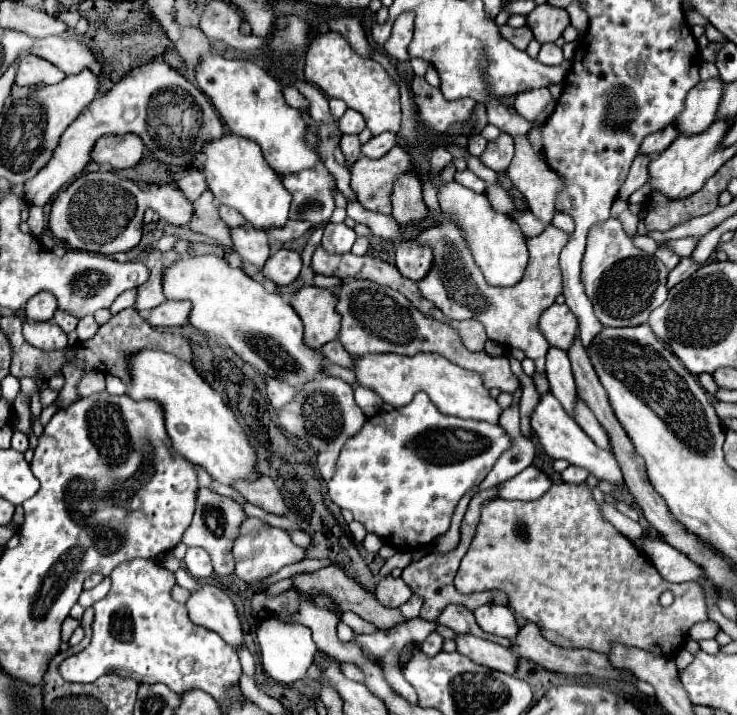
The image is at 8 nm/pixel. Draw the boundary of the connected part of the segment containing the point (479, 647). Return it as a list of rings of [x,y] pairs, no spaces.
[[[456,634],[456,650],[470,658],[476,664],[488,666],[492,670],[500,670],[506,674],[516,672],[516,662],[518,658],[510,648],[504,648],[492,640],[472,636],[472,634]]]

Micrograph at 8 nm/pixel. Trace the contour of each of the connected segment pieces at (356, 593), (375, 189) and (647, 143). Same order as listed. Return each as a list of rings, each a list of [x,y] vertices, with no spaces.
[[[334,564],[324,566],[320,570],[314,570],[314,572],[294,574],[292,576],[292,582],[294,582],[294,588],[296,590],[300,590],[304,594],[324,594],[324,596],[328,596],[334,602],[334,606],[340,612],[348,612],[350,610],[350,612],[358,614],[360,618],[364,618],[366,622],[372,622],[378,628],[390,628],[394,624],[404,622],[404,618],[402,618],[402,614],[398,610],[384,608],[382,604],[378,604],[378,600],[372,594],[368,594],[364,588],[360,588],[360,584],[356,584],[350,576],[344,576],[344,572],[338,566],[334,566]]]
[[[394,146],[386,156],[378,160],[362,156],[350,168],[352,190],[358,202],[366,210],[392,214],[392,206],[390,206],[392,182],[396,180],[398,174],[410,172],[410,168],[412,168],[412,160],[400,146]]]
[[[670,124],[668,128],[662,128],[660,132],[654,132],[652,136],[646,136],[642,146],[640,146],[640,152],[642,154],[658,154],[662,150],[666,150],[678,136],[678,130],[676,130],[676,124]]]

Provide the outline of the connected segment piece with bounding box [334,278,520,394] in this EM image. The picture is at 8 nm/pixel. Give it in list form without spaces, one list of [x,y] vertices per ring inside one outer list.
[[[346,278],[340,286],[334,288],[334,296],[338,298],[336,312],[342,316],[342,328],[338,332],[338,340],[342,342],[344,350],[350,352],[350,356],[354,358],[368,352],[394,352],[404,356],[434,352],[444,356],[452,364],[478,372],[488,390],[498,388],[500,392],[512,394],[520,386],[518,378],[510,372],[510,362],[506,356],[492,358],[486,352],[466,350],[458,334],[448,324],[422,316],[422,312],[414,308],[412,302],[408,302],[398,290],[380,286],[370,280]]]

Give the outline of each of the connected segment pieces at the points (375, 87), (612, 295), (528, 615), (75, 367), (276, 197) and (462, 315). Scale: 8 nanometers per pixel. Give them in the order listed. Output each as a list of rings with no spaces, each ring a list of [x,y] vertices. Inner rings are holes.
[[[340,32],[316,34],[306,52],[304,80],[318,86],[328,98],[340,98],[348,108],[360,112],[366,120],[366,128],[372,134],[382,134],[386,130],[398,132],[400,128],[400,92],[386,70],[370,58],[364,58],[352,50],[348,40]]]
[[[610,218],[590,230],[586,254],[582,260],[582,282],[602,326],[624,328],[646,324],[650,312],[658,308],[668,296],[666,276],[668,270],[664,268],[664,262],[634,248],[618,220]]]
[[[564,482],[554,484],[538,500],[522,502],[496,498],[484,502],[476,534],[466,556],[462,558],[454,584],[464,594],[502,590],[508,594],[514,612],[524,620],[538,624],[552,644],[564,648],[590,648],[604,654],[610,650],[612,642],[620,642],[650,650],[658,656],[674,658],[682,650],[690,626],[708,620],[700,584],[666,582],[650,564],[646,554],[642,554],[612,524],[602,520],[598,504],[588,488]],[[666,590],[674,594],[674,602],[668,608],[662,608],[658,598]]]
[[[126,308],[122,310],[120,314],[112,316],[106,324],[102,324],[98,328],[98,332],[86,340],[86,342],[78,342],[76,344],[76,356],[72,362],[68,362],[64,366],[64,378],[66,378],[66,384],[62,388],[62,392],[58,394],[56,398],[56,406],[58,410],[62,408],[68,408],[72,402],[78,400],[78,382],[82,380],[82,376],[86,376],[88,372],[94,372],[94,370],[100,370],[100,372],[106,372],[106,374],[112,374],[112,376],[118,376],[122,378],[124,382],[128,382],[128,372],[126,372],[126,356],[132,354],[132,352],[138,352],[138,350],[144,350],[144,348],[152,348],[152,350],[164,350],[168,354],[174,354],[174,356],[180,356],[182,360],[192,360],[192,350],[190,350],[190,342],[180,336],[180,334],[170,334],[170,332],[158,332],[156,328],[150,328],[148,322],[136,312],[136,308]]]
[[[224,134],[220,140],[206,144],[202,152],[206,154],[204,174],[208,188],[218,204],[238,210],[256,230],[266,232],[268,228],[284,228],[290,212],[290,192],[286,192],[282,178],[268,166],[260,148],[252,140]]]
[[[442,222],[442,226],[430,226],[420,230],[410,240],[416,244],[428,244],[432,248],[432,268],[424,280],[418,282],[422,298],[430,300],[438,310],[444,312],[448,320],[478,320],[484,324],[490,340],[502,344],[504,348],[520,348],[526,358],[532,358],[536,372],[544,374],[546,352],[550,348],[548,340],[538,328],[538,320],[546,308],[550,308],[562,294],[562,272],[558,266],[558,256],[568,244],[568,232],[548,226],[542,234],[528,238],[528,268],[524,278],[510,288],[496,288],[484,280],[480,266],[474,264],[472,250],[464,240],[464,230],[456,222]]]

